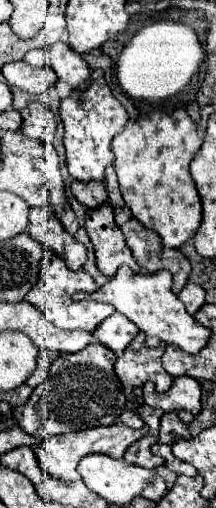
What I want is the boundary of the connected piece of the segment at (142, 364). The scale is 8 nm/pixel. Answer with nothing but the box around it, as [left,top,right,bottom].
[115,332,173,394]

